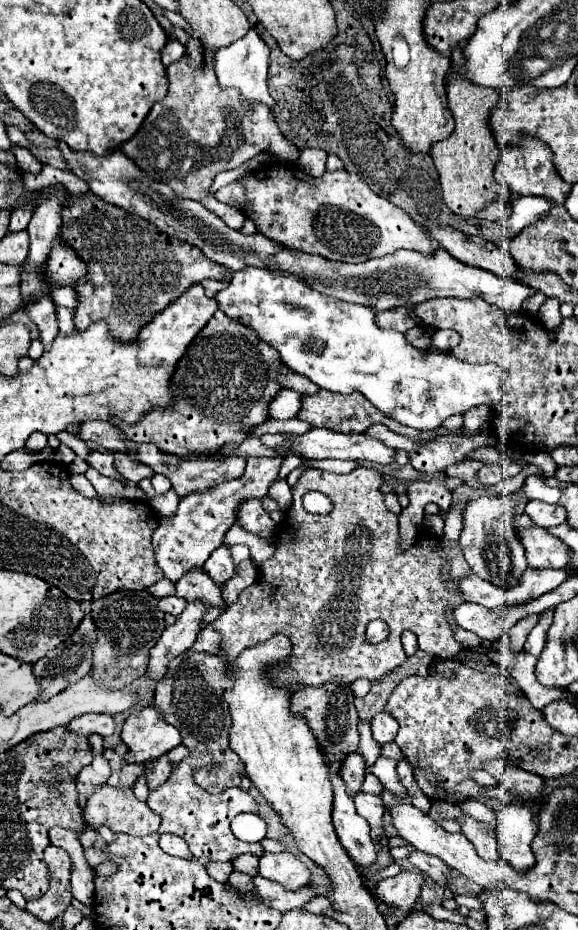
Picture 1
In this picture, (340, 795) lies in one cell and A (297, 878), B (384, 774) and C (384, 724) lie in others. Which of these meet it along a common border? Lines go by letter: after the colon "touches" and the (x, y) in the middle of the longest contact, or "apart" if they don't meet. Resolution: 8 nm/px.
A: apart
B: apart
C: apart

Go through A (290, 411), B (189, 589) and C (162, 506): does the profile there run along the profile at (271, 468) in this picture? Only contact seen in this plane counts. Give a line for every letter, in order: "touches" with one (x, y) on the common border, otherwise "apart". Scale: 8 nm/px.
A: apart
B: touches (187, 572)
C: touches (173, 513)

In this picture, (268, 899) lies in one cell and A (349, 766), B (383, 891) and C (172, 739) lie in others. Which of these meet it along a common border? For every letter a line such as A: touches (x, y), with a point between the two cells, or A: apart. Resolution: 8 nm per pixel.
A: apart
B: apart
C: apart

